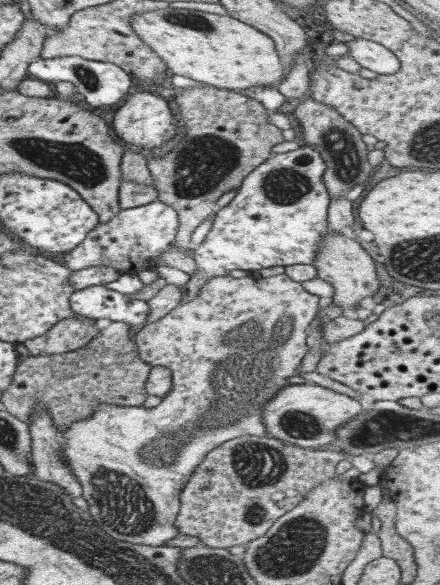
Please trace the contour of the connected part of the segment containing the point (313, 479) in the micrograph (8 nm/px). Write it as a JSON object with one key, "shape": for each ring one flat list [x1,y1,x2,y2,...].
{"shape":[[243,435,230,439,209,451,186,479,178,493,179,513,174,526,179,535,196,537,205,547,229,549,235,545,245,546,247,542,261,537,281,515,291,511,308,491,334,477,336,463,346,458,349,459,349,455,341,451,303,448,268,435]]}

